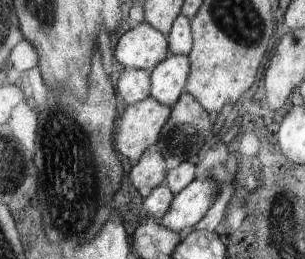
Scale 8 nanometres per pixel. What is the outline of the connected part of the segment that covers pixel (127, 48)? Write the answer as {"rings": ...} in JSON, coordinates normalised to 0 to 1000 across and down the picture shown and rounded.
{"rings":[[[495,89],[430,97],[377,181],[377,228],[423,274],[508,274],[561,220],[554,143]]]}

